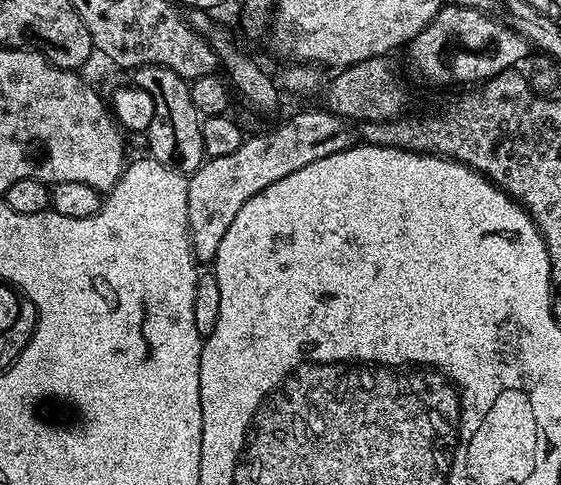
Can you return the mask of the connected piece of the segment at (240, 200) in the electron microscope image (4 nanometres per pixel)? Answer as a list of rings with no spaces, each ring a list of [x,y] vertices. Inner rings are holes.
[[[327,108],[320,109],[305,110],[266,134],[246,137],[235,152],[228,156],[206,158],[195,173],[188,175],[189,243],[198,263],[209,264],[216,258],[223,235],[227,228],[231,228],[239,208],[243,208],[251,196],[263,192],[263,188],[275,184],[275,180],[283,180],[283,176],[291,176],[291,172],[299,172],[299,168],[307,168],[307,164],[315,164],[315,160],[323,160],[323,156],[343,152],[354,145],[355,130],[350,119],[340,118]]]

